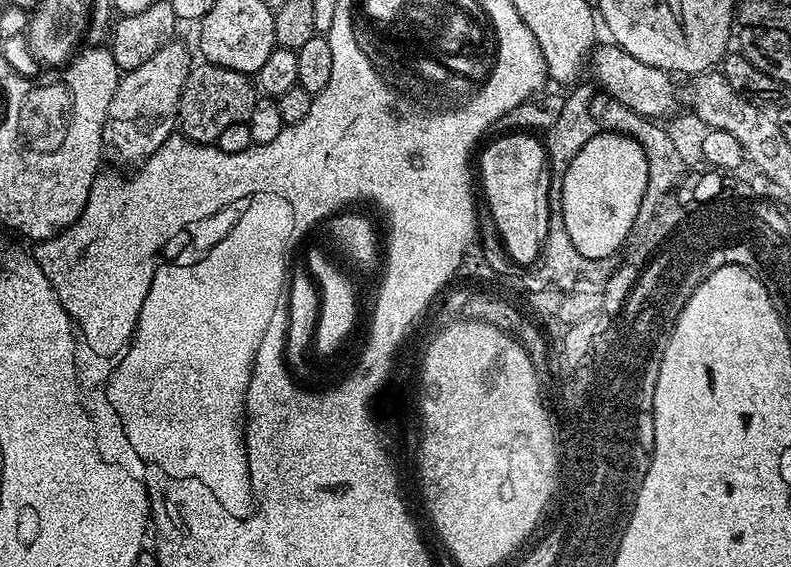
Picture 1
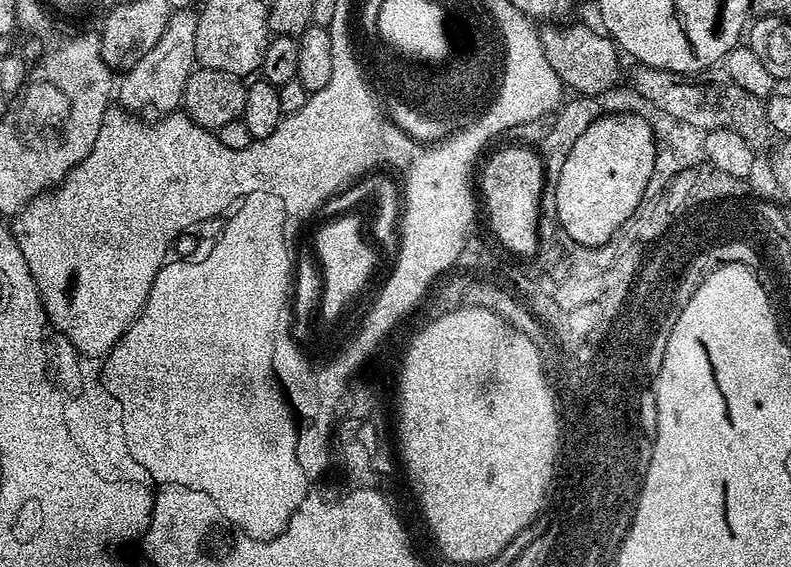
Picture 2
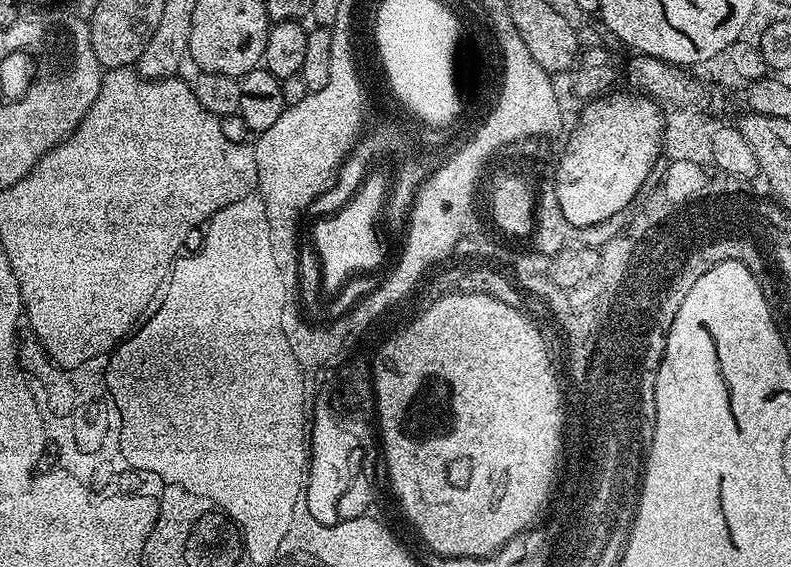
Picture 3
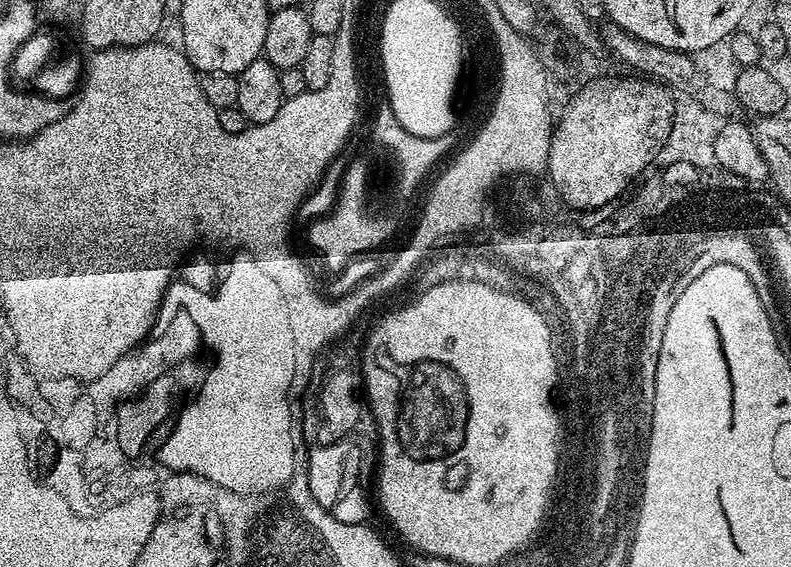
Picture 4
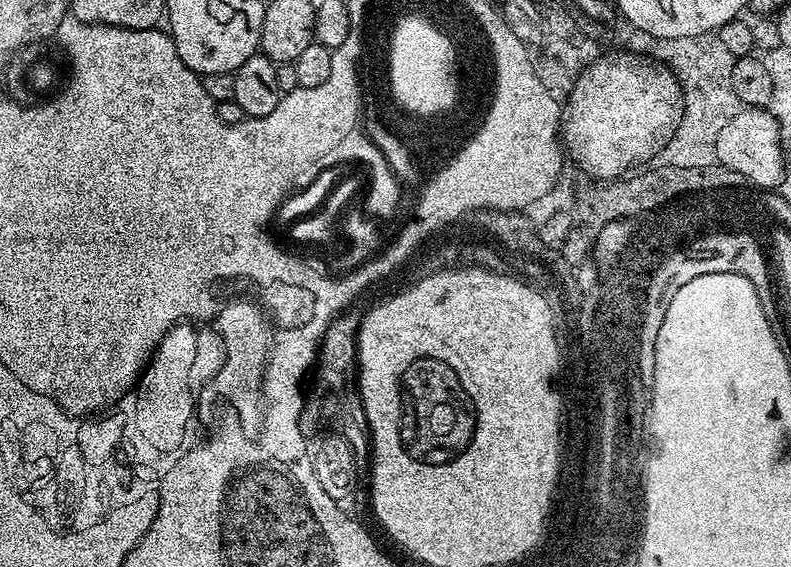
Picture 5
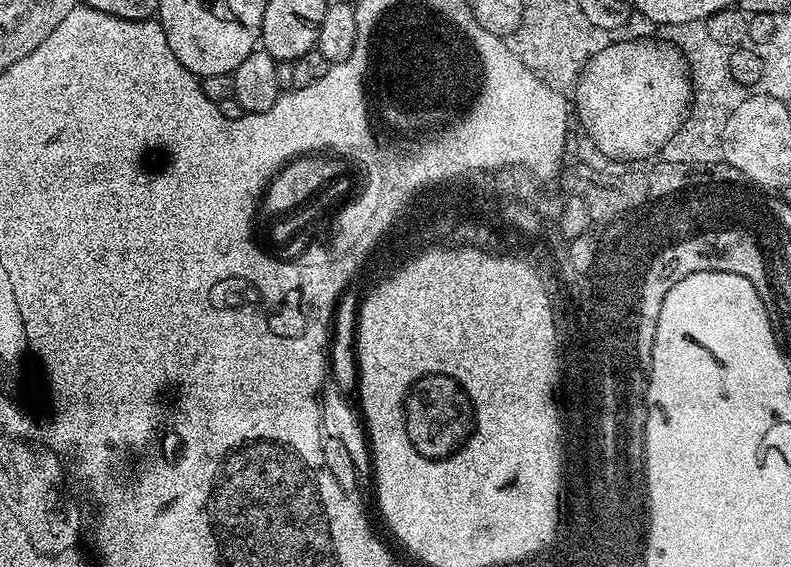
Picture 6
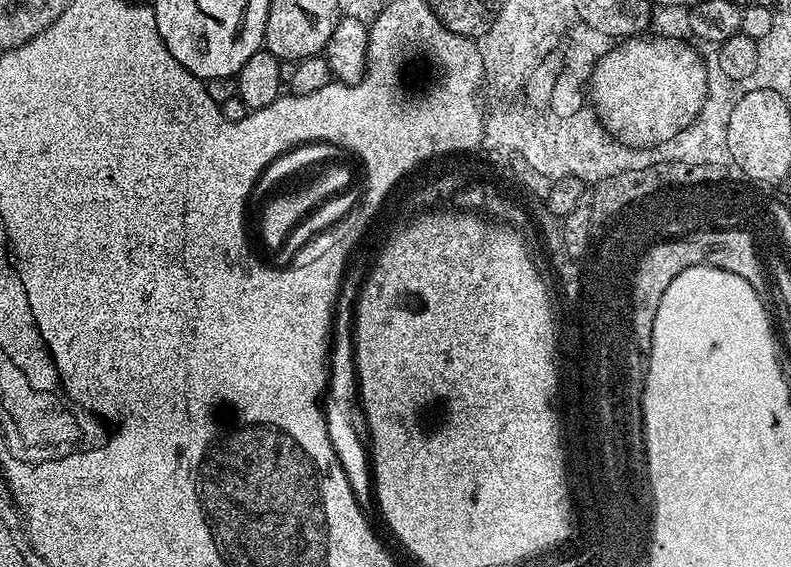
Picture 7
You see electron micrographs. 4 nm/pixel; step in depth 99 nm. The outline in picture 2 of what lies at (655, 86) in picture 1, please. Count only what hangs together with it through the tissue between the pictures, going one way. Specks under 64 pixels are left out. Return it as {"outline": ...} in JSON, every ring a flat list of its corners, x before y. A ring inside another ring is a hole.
{"outline":[[575,22,569,28,564,26,548,26,540,32,540,41,544,47,546,62,557,72,562,84,573,93,578,93,583,87,594,98,603,91,619,85,621,53,610,36,602,37,588,30,581,22]]}

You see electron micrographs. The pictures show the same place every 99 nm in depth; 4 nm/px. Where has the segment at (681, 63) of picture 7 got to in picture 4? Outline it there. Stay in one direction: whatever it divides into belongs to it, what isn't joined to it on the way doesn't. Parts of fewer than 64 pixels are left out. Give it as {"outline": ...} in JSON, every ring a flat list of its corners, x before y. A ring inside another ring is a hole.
{"outline":[[612,74,597,75,584,92,572,92,570,106,566,106,567,127,557,131,556,139,547,148,552,164,548,171,556,177,560,191,575,204,599,204,615,196,624,181,630,180,631,174,640,172,644,164,653,165,653,160,660,154,660,141,668,132,671,108,675,106,673,97,664,96,665,85,659,82,642,82,646,84,624,84,620,76]]}

